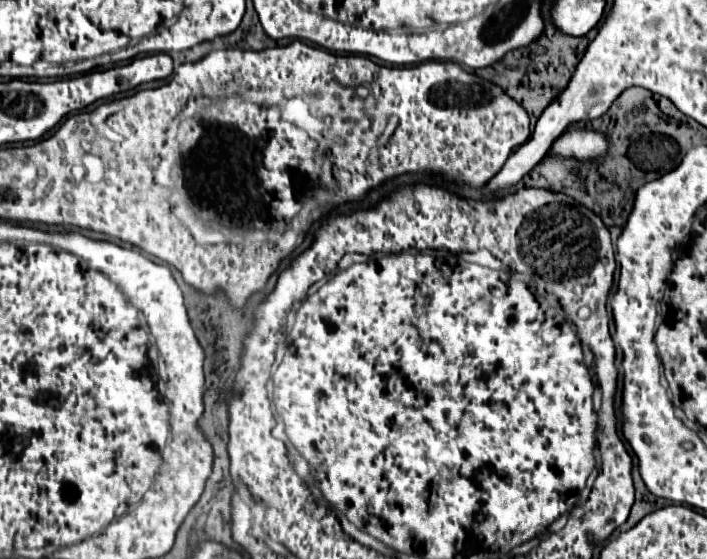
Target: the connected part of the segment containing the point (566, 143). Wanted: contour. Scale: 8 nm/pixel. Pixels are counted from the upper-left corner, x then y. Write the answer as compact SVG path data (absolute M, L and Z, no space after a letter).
M569 130L555 140L551 154L563 154L577 160L593 160L607 150L607 138L601 132Z

